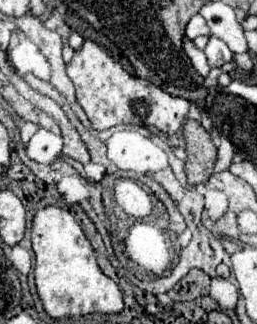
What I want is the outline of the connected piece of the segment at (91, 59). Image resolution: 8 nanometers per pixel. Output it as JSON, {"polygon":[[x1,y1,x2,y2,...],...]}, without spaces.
{"polygon":[[86,41,84,47,74,53,74,59,66,65,66,73,74,83,78,105,84,109,92,129,96,131,110,129,120,123,136,123,144,127,156,127,158,131,172,135,186,121,186,113,190,109,188,99,172,97,160,87,154,87,144,79,132,77,94,41]]}

